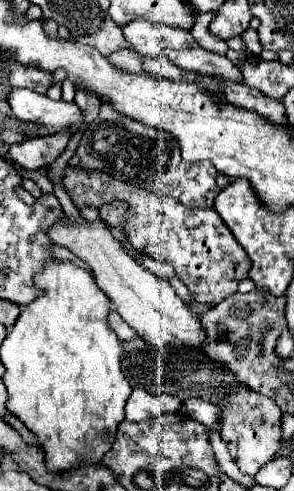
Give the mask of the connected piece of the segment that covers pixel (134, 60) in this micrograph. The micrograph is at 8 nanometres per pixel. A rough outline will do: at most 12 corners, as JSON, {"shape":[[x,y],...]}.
{"shape":[[135,50],[109,56],[111,64],[127,72],[143,72],[143,56]]}

